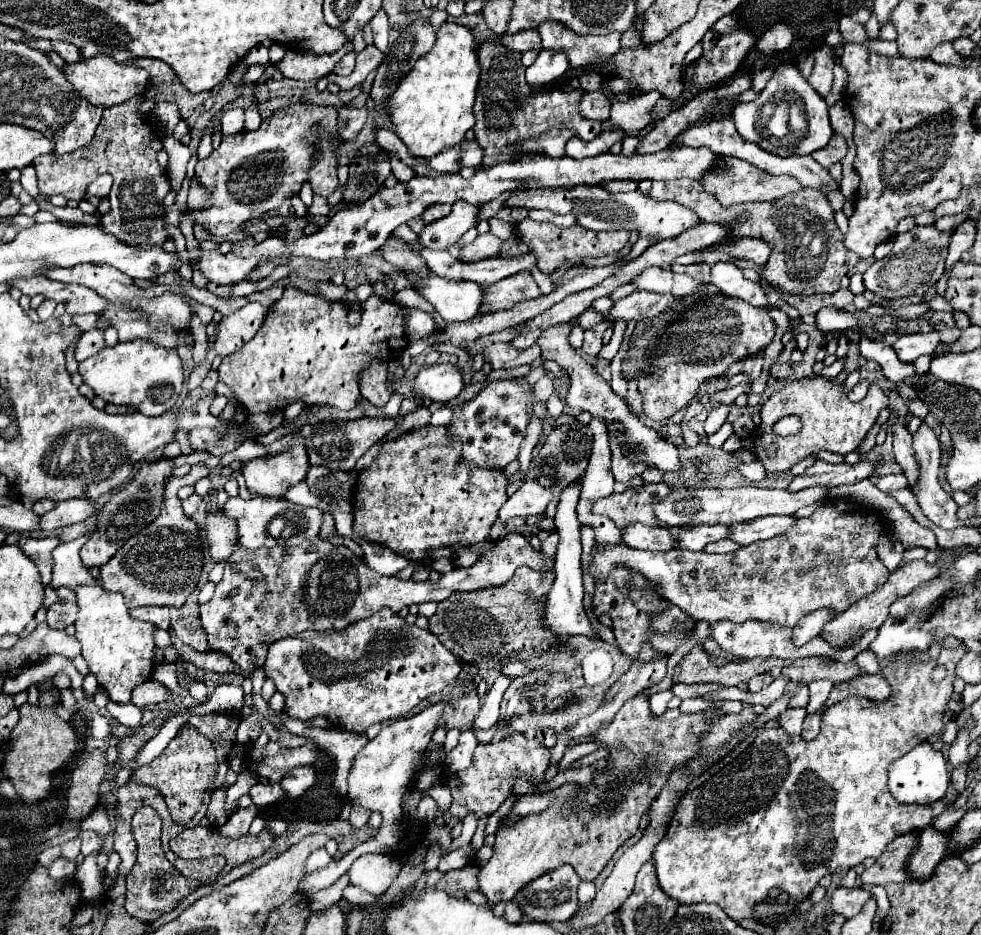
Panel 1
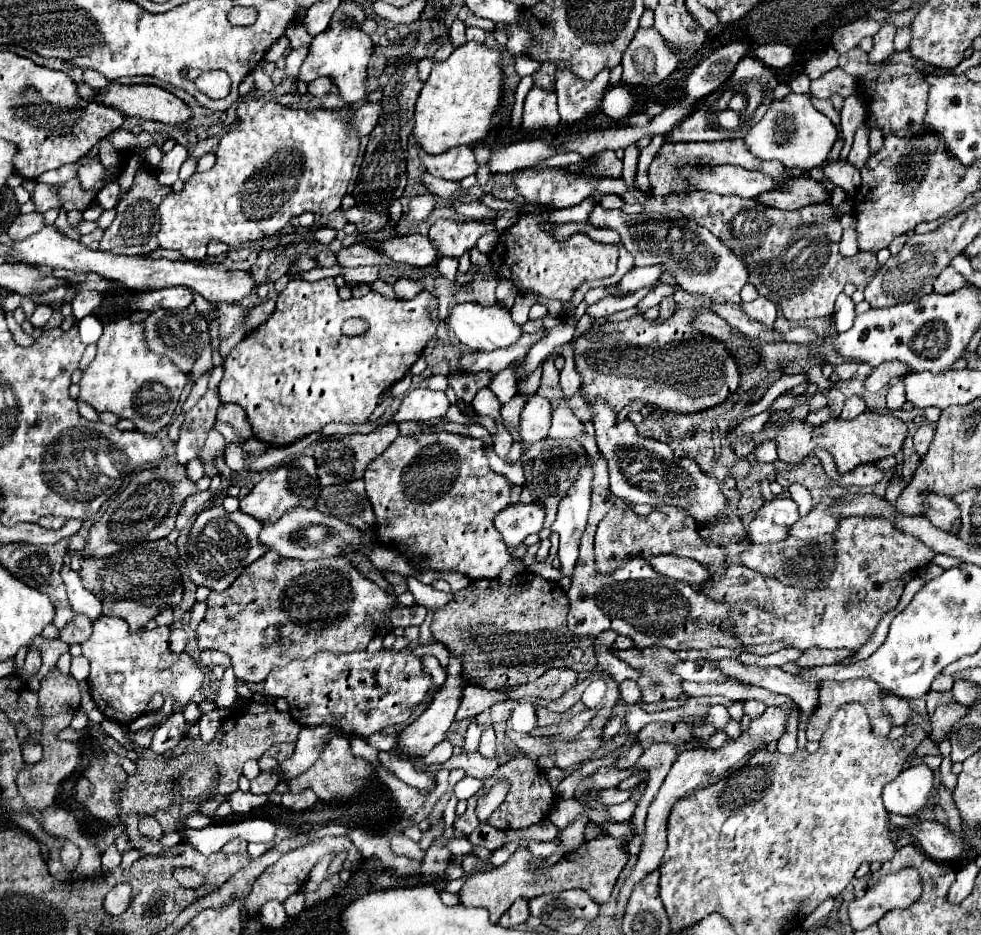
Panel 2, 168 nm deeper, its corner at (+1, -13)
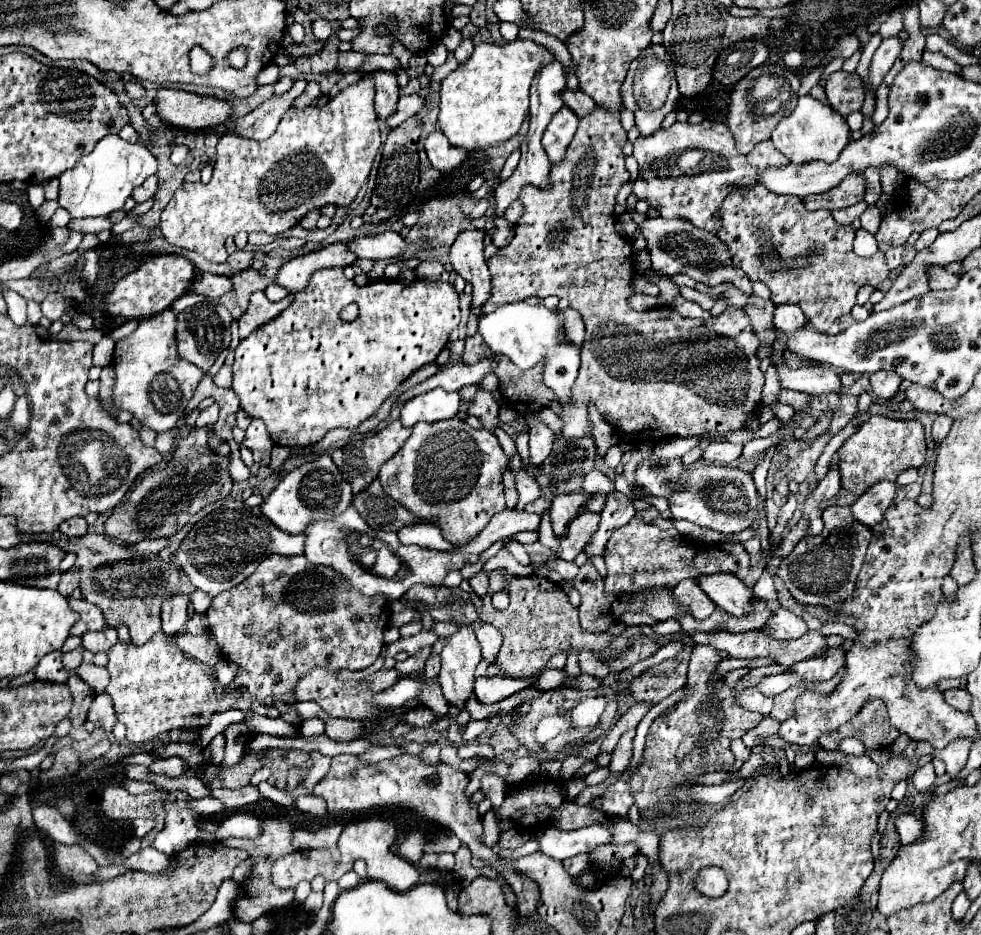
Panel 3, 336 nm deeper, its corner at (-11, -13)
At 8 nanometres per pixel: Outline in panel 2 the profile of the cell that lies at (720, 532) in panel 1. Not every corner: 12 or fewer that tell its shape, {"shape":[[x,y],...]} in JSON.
{"shape":[[774,497],[756,511],[736,545],[784,539],[798,521],[788,497]]}

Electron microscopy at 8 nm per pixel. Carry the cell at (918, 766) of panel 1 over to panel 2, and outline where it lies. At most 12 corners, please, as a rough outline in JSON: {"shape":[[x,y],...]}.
{"shape":[[908,767],[882,791],[888,813],[916,817],[928,809],[934,771]]}

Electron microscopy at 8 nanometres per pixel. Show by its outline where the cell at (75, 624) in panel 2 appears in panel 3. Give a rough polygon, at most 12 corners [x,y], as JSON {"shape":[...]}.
{"shape":[[116,629],[86,633],[84,647],[92,653],[106,653],[118,643]]}

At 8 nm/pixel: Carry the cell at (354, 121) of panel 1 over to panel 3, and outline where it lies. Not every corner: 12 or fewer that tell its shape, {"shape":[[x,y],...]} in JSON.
{"shape":[[404,95],[398,101],[396,115],[388,127],[398,127],[408,117],[420,113],[424,99]]}

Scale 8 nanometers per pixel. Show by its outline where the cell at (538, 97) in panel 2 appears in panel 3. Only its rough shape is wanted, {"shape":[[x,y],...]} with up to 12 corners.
{"shape":[[562,107],[544,131],[542,147],[560,163],[578,129],[578,117]]}

